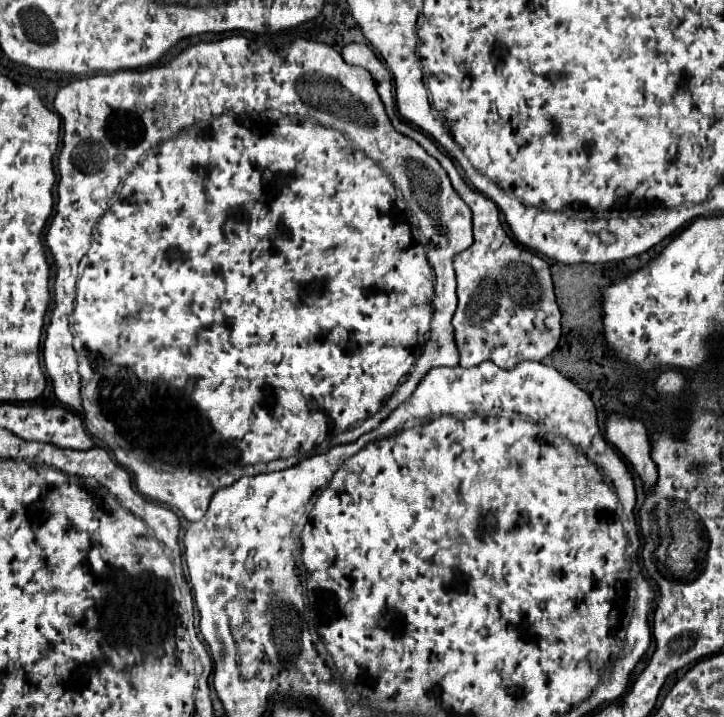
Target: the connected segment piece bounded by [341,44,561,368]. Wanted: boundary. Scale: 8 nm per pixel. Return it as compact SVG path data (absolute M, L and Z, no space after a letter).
M347 44L341 56L347 64L357 64L371 72L393 128L419 142L433 158L439 160L439 164L447 170L451 184L473 212L475 242L453 262L457 272L459 296L453 326L455 342L461 352L461 366L471 368L481 364L483 360L491 360L501 368L513 368L517 362L523 360L543 360L547 354L555 350L561 338L561 312L553 294L549 264L535 252L527 252L513 236L507 234L507 230L499 222L497 206L489 198L473 190L459 176L453 160L447 154L443 154L429 136L425 136L421 130L413 128L411 124L399 118L393 102L393 76L375 56L375 52L367 44Z

